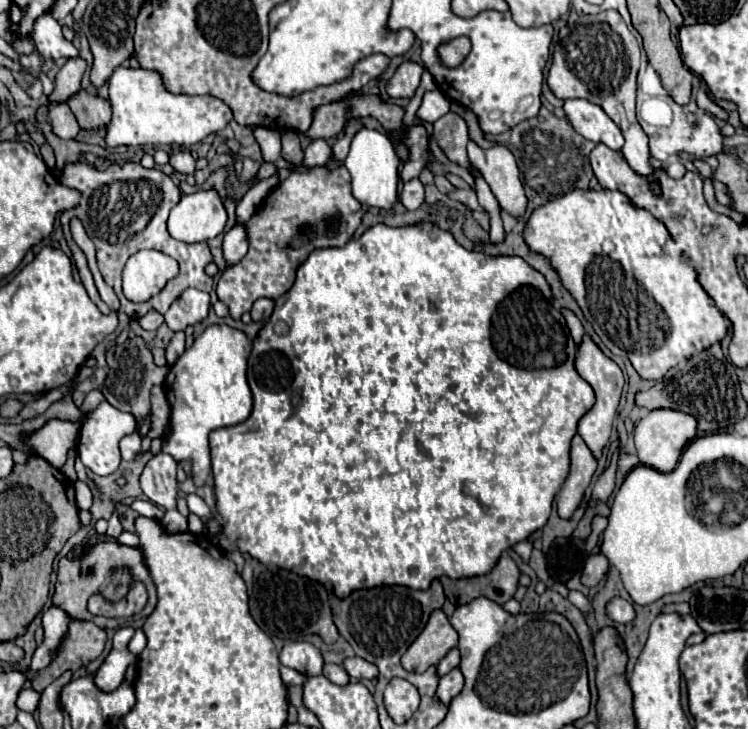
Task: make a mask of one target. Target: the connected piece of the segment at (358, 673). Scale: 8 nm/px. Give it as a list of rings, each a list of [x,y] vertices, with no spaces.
[[[362,657],[346,659],[346,661],[344,661],[344,669],[348,671],[348,675],[350,675],[354,681],[360,681],[360,679],[376,679],[376,677],[378,677],[376,665],[372,665],[370,661],[364,661]]]

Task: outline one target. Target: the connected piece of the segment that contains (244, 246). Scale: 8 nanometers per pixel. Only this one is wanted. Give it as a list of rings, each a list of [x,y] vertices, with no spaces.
[[[234,225],[226,237],[224,237],[224,245],[222,245],[222,253],[224,253],[224,261],[226,265],[236,265],[248,251],[248,241],[246,241],[246,229],[244,225]]]

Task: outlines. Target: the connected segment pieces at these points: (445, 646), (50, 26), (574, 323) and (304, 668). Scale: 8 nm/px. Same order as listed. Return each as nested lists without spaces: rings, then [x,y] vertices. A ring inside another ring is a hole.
[[[436,609],[430,615],[428,625],[418,635],[418,639],[408,647],[402,655],[402,667],[406,671],[424,673],[430,665],[438,665],[438,661],[458,643],[458,633],[450,625],[448,617],[442,609]]]
[[[44,13],[36,19],[30,35],[34,39],[36,51],[42,57],[60,59],[61,57],[72,58],[79,56],[79,50],[68,39],[64,39],[58,21],[52,19],[50,13]]]
[[[564,309],[562,313],[564,313],[564,317],[566,317],[566,323],[568,323],[568,329],[570,329],[570,335],[572,335],[572,338],[574,339],[576,345],[579,346],[584,333],[586,333],[584,327],[582,327],[582,323],[578,321],[578,317],[576,317],[576,315],[572,313],[572,311]]]
[[[306,641],[286,643],[280,653],[280,663],[294,671],[300,671],[306,677],[322,675],[322,667],[324,667],[322,653],[312,643]]]

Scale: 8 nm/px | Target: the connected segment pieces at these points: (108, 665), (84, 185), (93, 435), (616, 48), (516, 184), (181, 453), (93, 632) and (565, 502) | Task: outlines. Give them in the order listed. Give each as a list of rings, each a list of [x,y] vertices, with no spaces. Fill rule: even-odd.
[[[124,627],[124,629],[116,631],[112,651],[106,655],[104,663],[94,673],[94,683],[100,691],[106,691],[106,693],[116,691],[120,687],[120,683],[124,681],[126,667],[130,663],[134,663],[134,659],[136,659],[136,655],[132,655],[128,651],[128,643],[130,643],[132,635],[134,635],[132,627]]]
[[[134,161],[114,163],[106,171],[98,171],[98,169],[94,169],[94,167],[86,165],[86,163],[66,163],[60,169],[58,181],[62,185],[66,185],[66,187],[76,187],[82,193],[80,205],[70,209],[70,211],[64,211],[60,215],[60,223],[62,223],[62,229],[64,229],[64,237],[68,241],[68,247],[72,251],[72,257],[78,263],[78,245],[72,241],[72,235],[70,235],[70,219],[78,217],[82,221],[88,237],[96,245],[100,273],[102,273],[104,281],[108,285],[112,285],[112,289],[116,291],[116,295],[120,299],[120,311],[124,311],[126,315],[134,315],[136,313],[138,317],[142,317],[150,309],[166,313],[168,307],[188,287],[196,287],[196,289],[202,289],[202,291],[210,291],[212,289],[212,277],[206,275],[206,271],[204,271],[206,265],[212,261],[208,245],[206,243],[196,243],[196,245],[180,243],[180,241],[172,239],[168,229],[166,229],[168,213],[180,201],[180,191],[178,191],[178,187],[174,185],[174,181],[168,175],[164,175],[158,169],[144,169],[140,163],[134,163]],[[92,211],[96,215],[98,213],[108,213],[110,217],[108,219],[92,219],[90,221]],[[140,249],[156,249],[156,251],[162,251],[162,253],[174,257],[178,261],[178,265],[180,265],[180,271],[152,299],[148,299],[144,303],[134,303],[134,301],[128,301],[124,297],[122,285],[120,285],[120,275],[122,275],[122,269],[124,269],[124,263],[128,261],[128,257],[134,255]]]
[[[102,401],[92,413],[86,415],[86,421],[80,429],[80,441],[78,441],[78,455],[82,463],[96,475],[110,475],[120,465],[120,451],[118,443],[124,435],[130,435],[136,431],[136,419],[130,413],[122,413],[116,407],[108,405],[108,401]]]
[[[602,11],[592,17],[580,17],[570,33],[556,43],[552,53],[552,67],[548,71],[548,87],[558,99],[588,99],[604,109],[604,113],[620,127],[626,143],[622,153],[642,177],[654,173],[650,163],[648,135],[638,125],[634,115],[636,105],[636,75],[640,65],[640,47],[626,27],[618,11]]]
[[[470,141],[468,157],[472,165],[480,171],[484,181],[490,185],[500,207],[514,217],[522,217],[526,211],[526,195],[512,153],[502,145],[494,145],[484,151],[474,141]]]
[[[210,325],[194,345],[178,357],[166,375],[164,393],[170,403],[170,425],[168,435],[162,441],[162,451],[172,455],[178,463],[192,463],[196,487],[202,487],[212,479],[208,447],[210,431],[238,425],[252,413],[252,391],[246,379],[250,351],[252,343],[242,331],[228,325]]]
[[[70,621],[68,631],[60,641],[58,655],[36,675],[32,689],[42,693],[64,671],[78,671],[80,667],[86,667],[88,661],[94,661],[104,651],[104,639],[104,631],[92,621]]]
[[[574,435],[574,439],[572,439],[570,459],[572,459],[570,473],[558,493],[558,503],[556,503],[558,515],[562,519],[570,519],[574,515],[574,511],[580,505],[582,495],[588,489],[592,475],[596,471],[596,459],[580,435]]]

